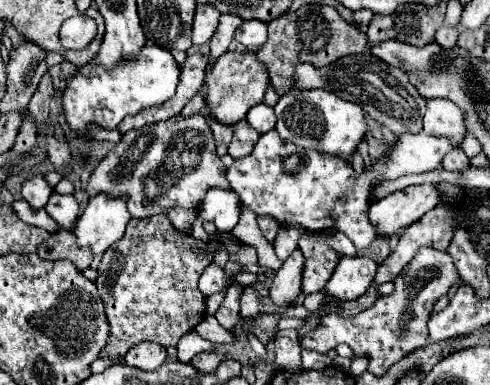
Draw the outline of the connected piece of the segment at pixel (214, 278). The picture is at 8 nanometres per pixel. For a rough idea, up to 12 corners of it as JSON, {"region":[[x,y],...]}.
{"region":[[208,265],[200,277],[200,291],[210,297],[228,289],[228,275]]}

